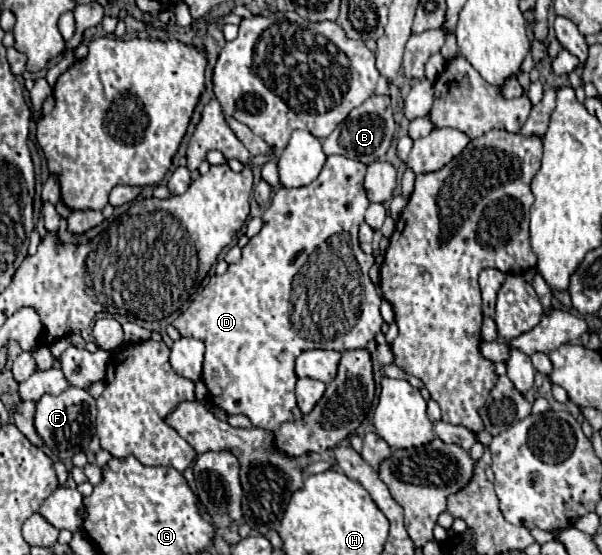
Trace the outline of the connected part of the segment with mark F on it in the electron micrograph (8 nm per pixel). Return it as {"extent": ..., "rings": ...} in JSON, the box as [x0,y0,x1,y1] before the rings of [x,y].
{"extent":[34,387,96,461],"rings":[[[68,387],[60,395],[44,395],[36,403],[34,427],[40,439],[44,441],[44,445],[58,459],[64,461],[80,451],[86,453],[92,435],[96,433],[96,401],[86,389],[78,389],[78,387]]]}

